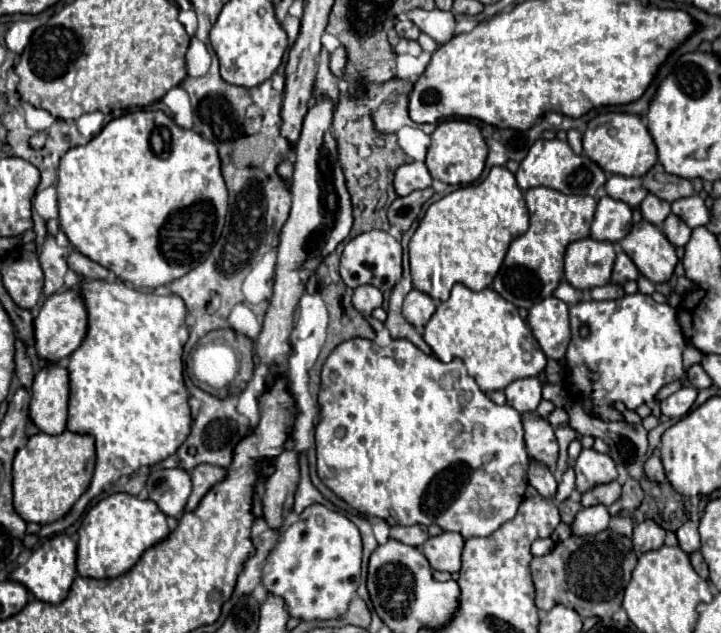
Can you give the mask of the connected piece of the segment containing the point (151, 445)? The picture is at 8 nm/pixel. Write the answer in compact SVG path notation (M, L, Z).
M82 280L78 290L82 292L88 308L88 334L84 342L72 352L68 372L70 372L70 404L68 404L68 430L78 434L90 434L96 440L96 470L92 484L84 498L74 506L74 510L52 522L44 524L38 536L52 536L64 532L72 526L84 508L96 500L104 486L118 482L122 476L132 476L142 466L154 466L164 458L172 456L180 444L188 438L192 416L188 406L188 388L184 384L184 364L182 350L188 340L186 326L186 306L176 294L158 296L154 292L136 290L120 280Z

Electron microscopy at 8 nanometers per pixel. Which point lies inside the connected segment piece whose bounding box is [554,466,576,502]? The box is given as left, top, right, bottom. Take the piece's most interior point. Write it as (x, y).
(566, 486)

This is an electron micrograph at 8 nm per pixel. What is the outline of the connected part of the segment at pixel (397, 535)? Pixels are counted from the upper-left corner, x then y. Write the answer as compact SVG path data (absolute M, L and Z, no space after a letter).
M396 524L390 528L390 538L400 540L408 546L420 546L420 544L424 544L424 540L428 540L428 528L420 526L420 524L414 524L414 526Z

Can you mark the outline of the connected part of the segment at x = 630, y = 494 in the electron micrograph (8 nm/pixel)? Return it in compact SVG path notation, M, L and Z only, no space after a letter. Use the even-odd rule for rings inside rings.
M628 476L622 484L622 492L618 496L618 500L608 506L610 514L612 516L618 516L618 514L630 514L634 508L638 508L638 504L642 502L644 498L644 492L640 488L640 482L638 480L632 480L632 476Z

